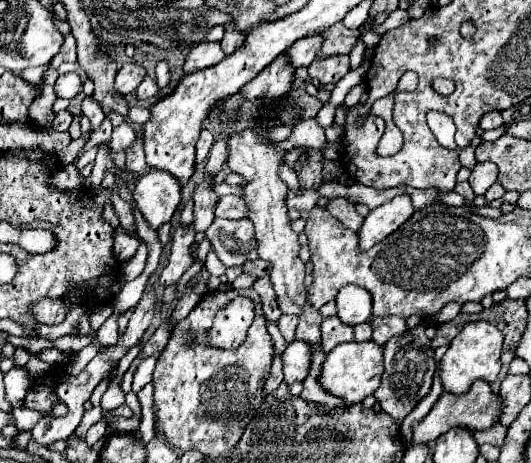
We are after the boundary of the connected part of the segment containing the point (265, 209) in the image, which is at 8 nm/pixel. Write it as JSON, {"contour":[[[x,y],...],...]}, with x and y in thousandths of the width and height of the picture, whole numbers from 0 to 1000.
{"contour":[[[497,276],[493,285],[471,285],[463,281],[452,294],[433,294],[429,320],[433,320],[433,337],[429,337],[429,359],[437,371],[460,380],[467,389],[467,397],[460,402],[460,432],[471,445],[471,475],[482,488],[482,518],[486,518],[486,549],[493,562],[512,566],[512,592],[508,592],[508,609],[516,618],[520,631],[520,648],[531,674],[550,674],[565,687],[561,708],[557,708],[557,734],[580,739],[580,747],[588,752],[588,795],[576,812],[573,842],[565,851],[569,864],[576,868],[595,868],[610,881],[610,890],[625,890],[633,881],[652,881],[655,873],[648,873],[640,860],[625,855],[621,847],[610,847],[610,838],[603,838],[603,795],[610,782],[610,760],[606,760],[606,739],[603,739],[603,700],[606,700],[606,683],[595,665],[588,665],[588,657],[580,652],[580,626],[573,618],[573,566],[561,557],[561,505],[546,492],[546,471],[542,471],[542,449],[539,449],[539,415],[542,402],[527,389],[524,380],[524,363],[535,350],[539,328],[524,328],[512,307],[493,307],[493,294],[505,281]]]}

